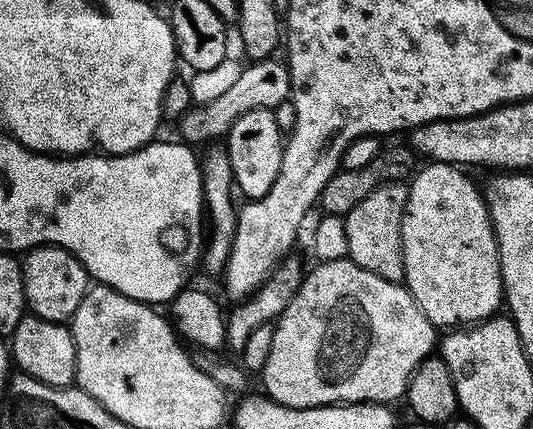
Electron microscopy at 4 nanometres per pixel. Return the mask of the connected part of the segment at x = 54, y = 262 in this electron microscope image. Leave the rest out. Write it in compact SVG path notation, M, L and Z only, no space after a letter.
M41 244L23 257L22 267L27 311L38 318L46 318L46 322L63 324L71 321L90 287L88 271L82 262L78 262L76 255L64 248L57 248L55 244Z

